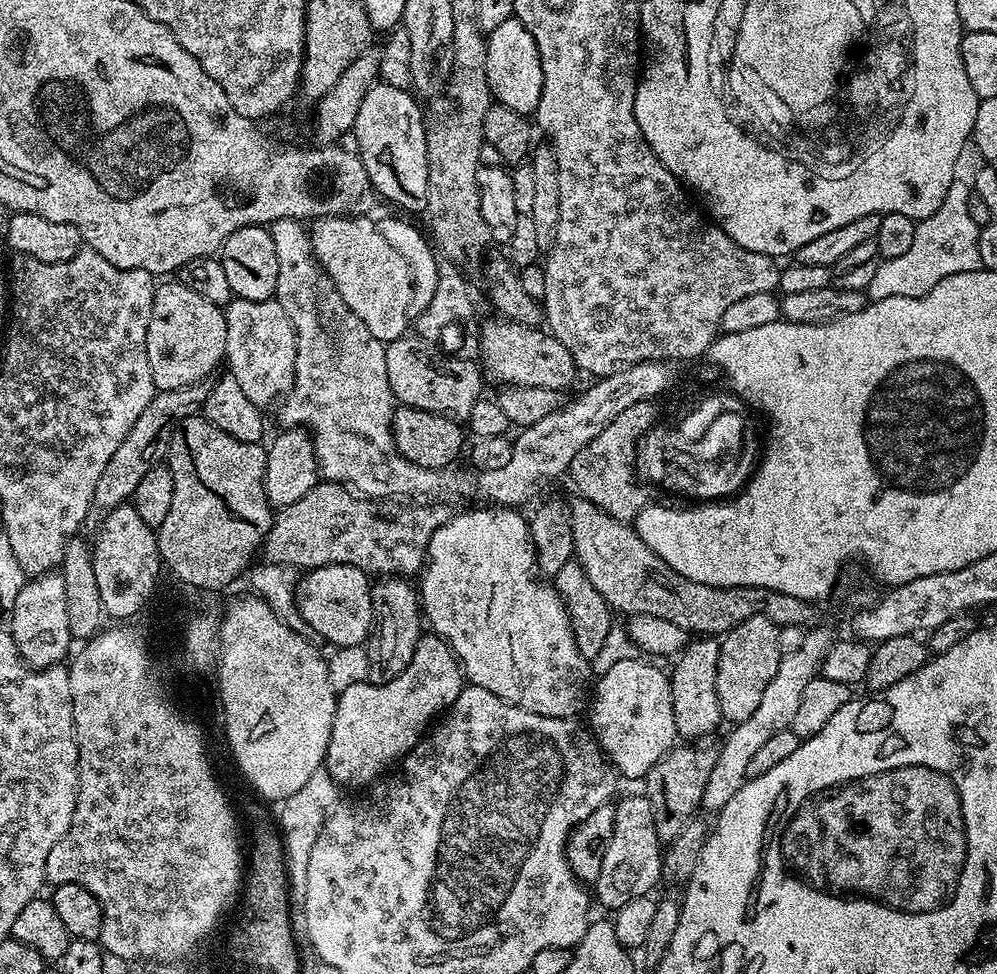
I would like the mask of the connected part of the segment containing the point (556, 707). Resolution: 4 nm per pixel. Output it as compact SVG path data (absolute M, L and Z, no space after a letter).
M484 506L488 508L476 508L473 512L456 512L441 528L434 530L434 534L428 543L428 555L419 577L418 595L422 605L423 615L432 623L431 631L435 635L442 637L452 647L456 661L460 664L461 673L468 684L482 686L482 690L490 690L498 698L502 698L508 704L522 706L528 712L533 712L539 716L549 716L550 718L579 717L579 712L585 711L590 700L590 661L580 653L578 646L574 642L574 634L570 626L568 611L564 605L564 599L556 593L555 587L547 579L538 575L536 566L536 551L532 545L532 529L523 511L512 506Z

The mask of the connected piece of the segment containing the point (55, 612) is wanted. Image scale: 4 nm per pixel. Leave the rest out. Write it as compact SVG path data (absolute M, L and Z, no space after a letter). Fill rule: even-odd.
M53 570L45 576L28 578L10 609L10 615L12 640L20 657L33 670L59 665L68 647L74 644L67 621L65 583L59 571Z

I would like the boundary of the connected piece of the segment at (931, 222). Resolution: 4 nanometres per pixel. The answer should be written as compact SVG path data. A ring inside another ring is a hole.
M963 178L953 180L950 190L946 190L946 198L942 198L942 206L930 214L930 218L919 221L914 230L914 243L902 258L881 260L874 278L870 278L866 289L869 301L882 298L914 298L925 296L942 278L950 278L950 274L966 274L977 272L980 266L978 254L978 238L981 227L970 218L970 198L973 189Z

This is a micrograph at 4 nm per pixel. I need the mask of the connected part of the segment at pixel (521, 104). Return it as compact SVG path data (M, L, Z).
M513 18L487 33L486 39L486 78L493 101L531 117L538 106L538 98L542 98L542 58L538 58L538 46L530 30Z

